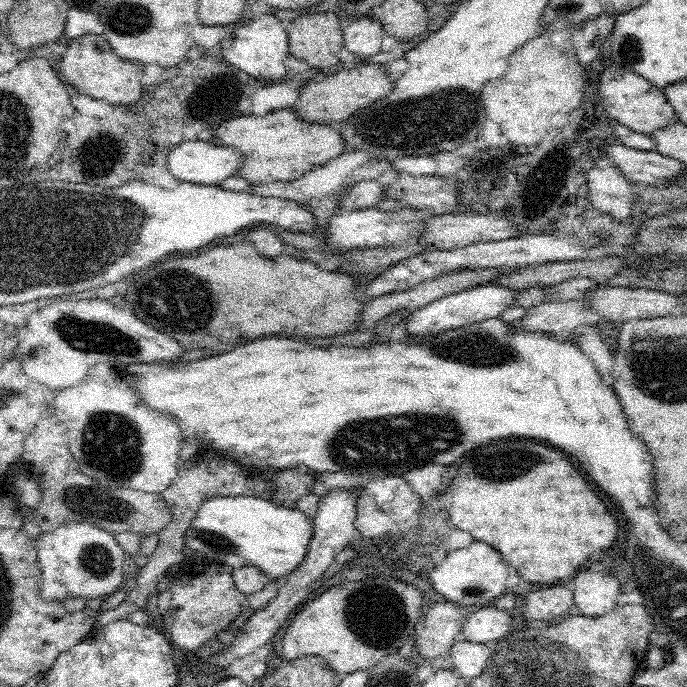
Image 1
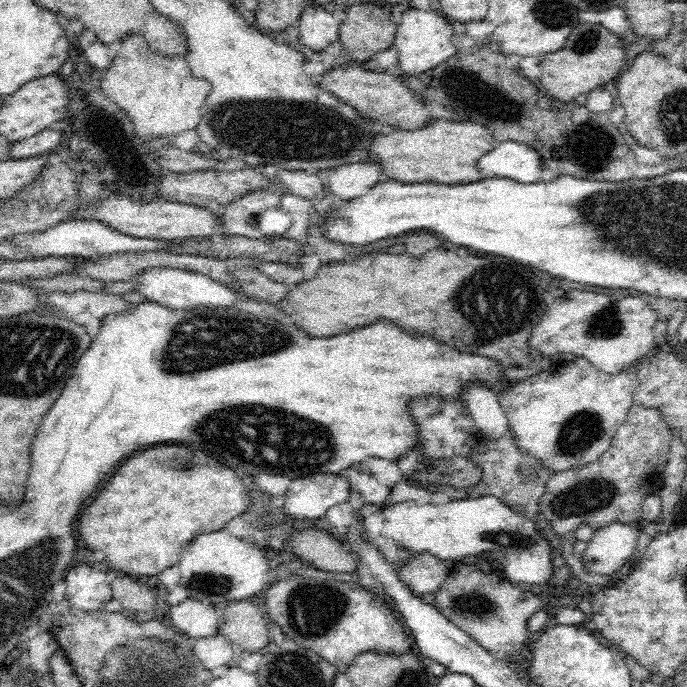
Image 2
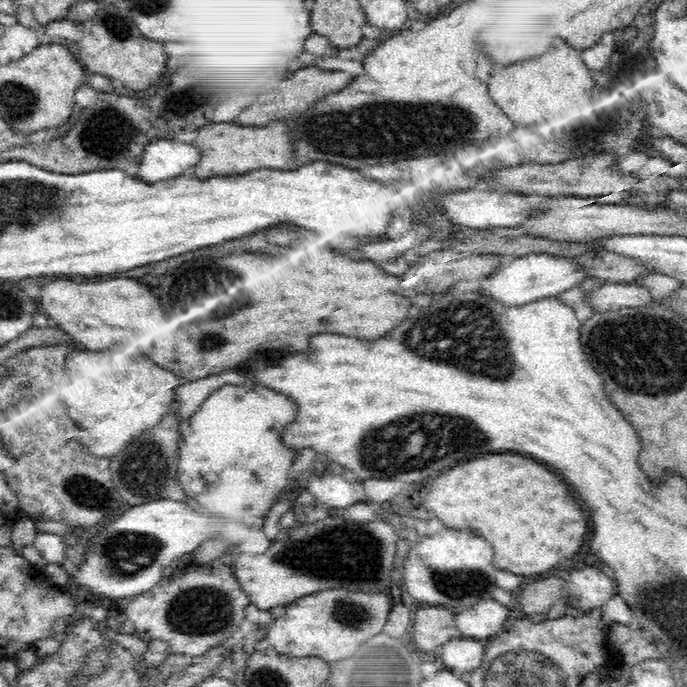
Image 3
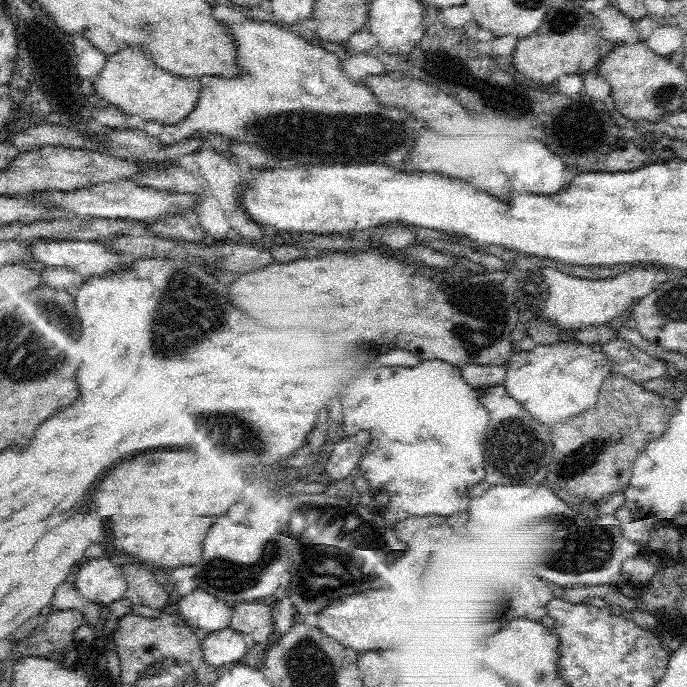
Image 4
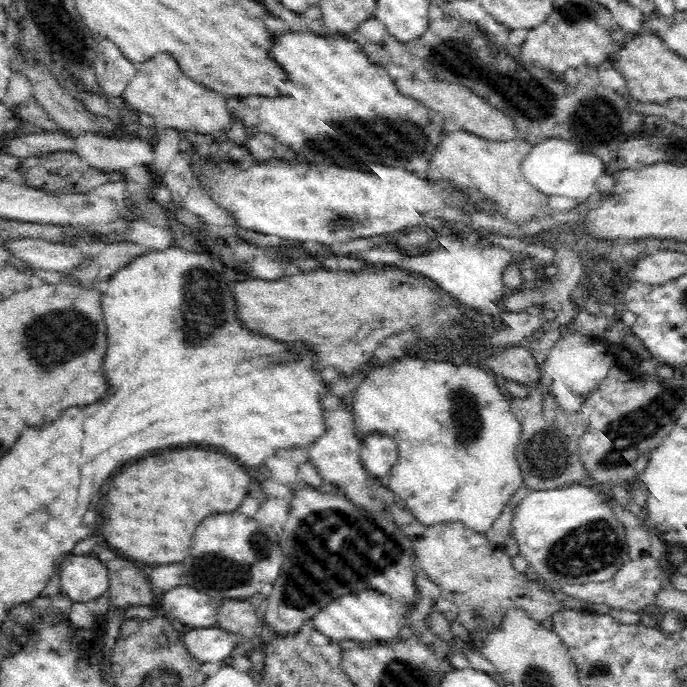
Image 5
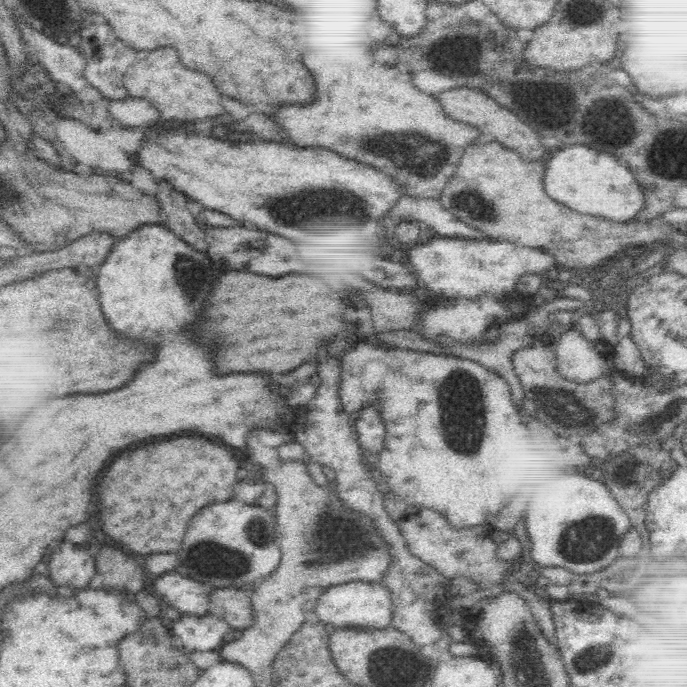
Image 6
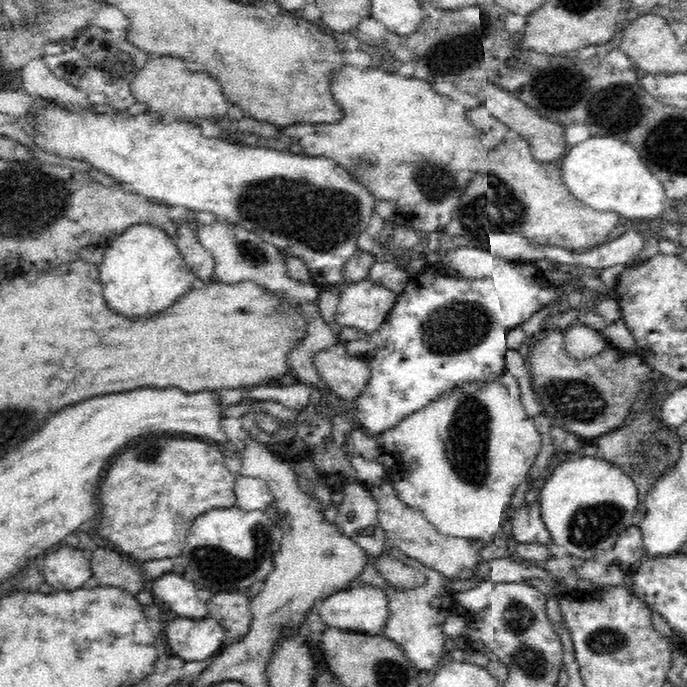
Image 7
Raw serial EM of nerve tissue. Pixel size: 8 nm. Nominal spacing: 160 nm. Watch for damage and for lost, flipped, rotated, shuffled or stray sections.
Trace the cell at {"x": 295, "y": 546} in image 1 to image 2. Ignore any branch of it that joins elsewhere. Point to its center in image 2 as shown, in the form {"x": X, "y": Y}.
{"x": 463, "y": 528}

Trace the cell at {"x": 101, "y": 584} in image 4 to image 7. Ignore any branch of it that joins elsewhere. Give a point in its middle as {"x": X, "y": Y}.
{"x": 69, "y": 569}

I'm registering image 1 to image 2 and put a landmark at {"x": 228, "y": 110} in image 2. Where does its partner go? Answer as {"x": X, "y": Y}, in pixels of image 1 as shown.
{"x": 458, "y": 110}

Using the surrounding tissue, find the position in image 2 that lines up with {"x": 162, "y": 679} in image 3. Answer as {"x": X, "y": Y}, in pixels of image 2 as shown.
{"x": 511, "y": 672}

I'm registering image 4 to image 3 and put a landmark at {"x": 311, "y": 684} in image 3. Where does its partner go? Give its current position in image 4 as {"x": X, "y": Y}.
{"x": 379, "y": 681}

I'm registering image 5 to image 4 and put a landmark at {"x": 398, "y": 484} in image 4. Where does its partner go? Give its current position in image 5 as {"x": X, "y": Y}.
{"x": 421, "y": 494}

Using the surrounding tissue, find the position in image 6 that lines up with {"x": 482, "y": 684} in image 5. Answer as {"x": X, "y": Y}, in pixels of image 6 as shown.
{"x": 476, "y": 678}

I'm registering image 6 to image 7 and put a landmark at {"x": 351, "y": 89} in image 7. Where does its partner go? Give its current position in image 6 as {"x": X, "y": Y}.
{"x": 351, "y": 79}

